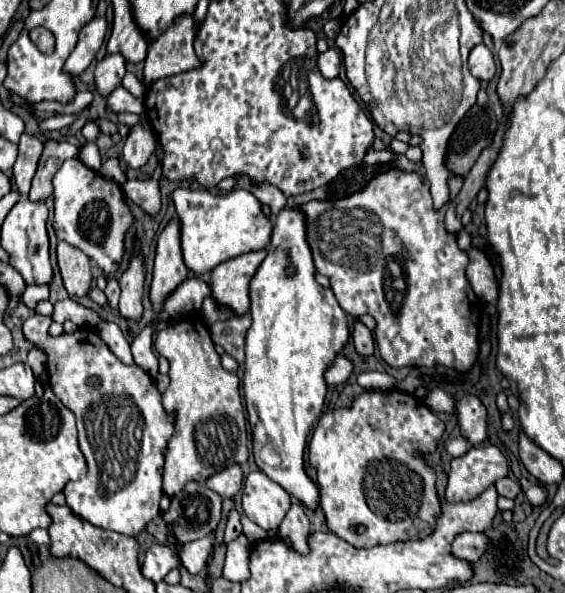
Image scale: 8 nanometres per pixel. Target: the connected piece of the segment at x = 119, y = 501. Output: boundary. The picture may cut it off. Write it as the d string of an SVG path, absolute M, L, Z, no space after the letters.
M34 314L24 322L24 336L34 346L46 352L48 382L60 402L74 412L80 450L88 462L86 480L70 482L64 486L62 492L66 496L66 506L74 514L82 516L84 520L102 530L112 530L138 538L146 524L160 514L158 508L162 498L164 446L168 444L168 436L172 436L172 420L164 412L162 394L156 390L152 378L140 366L126 366L124 362L120 362L94 330L86 328L76 330L74 334L62 334L54 338L48 334L50 324L52 320L48 316Z

